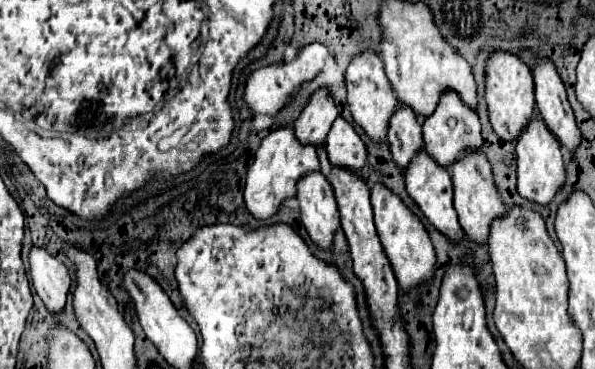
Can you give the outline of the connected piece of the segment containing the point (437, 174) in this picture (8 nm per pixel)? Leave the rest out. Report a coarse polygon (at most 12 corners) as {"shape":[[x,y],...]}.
{"shape":[[425,149],[405,169],[407,193],[449,239],[463,229],[449,171]]}

